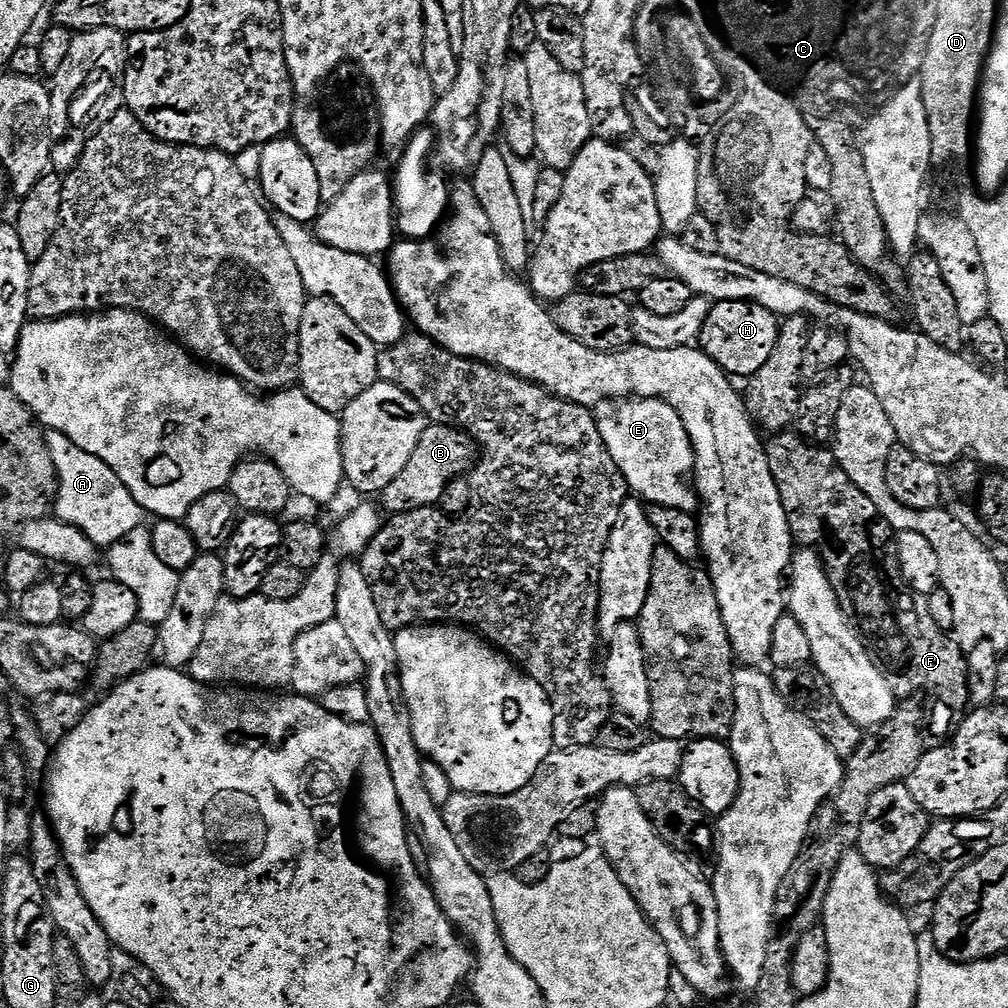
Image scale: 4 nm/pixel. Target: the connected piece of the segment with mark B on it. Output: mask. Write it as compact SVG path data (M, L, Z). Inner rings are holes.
M429 423L422 438L418 438L418 446L414 446L414 454L410 454L410 462L406 462L406 470L379 493L379 507L385 513L395 514L439 505L449 482L463 477L473 460L474 444L466 433L448 424Z

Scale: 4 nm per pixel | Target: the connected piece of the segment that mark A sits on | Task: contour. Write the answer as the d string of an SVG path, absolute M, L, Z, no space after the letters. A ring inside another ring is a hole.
M45 431L44 440L48 443L56 472L54 512L57 519L83 530L98 548L111 547L120 538L145 523L144 508L133 498L131 490L114 470L106 466L100 458L74 446L70 438L66 438L66 434L61 432Z

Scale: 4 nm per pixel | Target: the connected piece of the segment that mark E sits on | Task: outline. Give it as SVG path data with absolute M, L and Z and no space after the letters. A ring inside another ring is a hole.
M656 397L605 401L599 405L596 421L608 453L635 495L649 505L680 512L693 513L699 507L699 499L684 476L695 467L692 443L681 416L669 403Z

